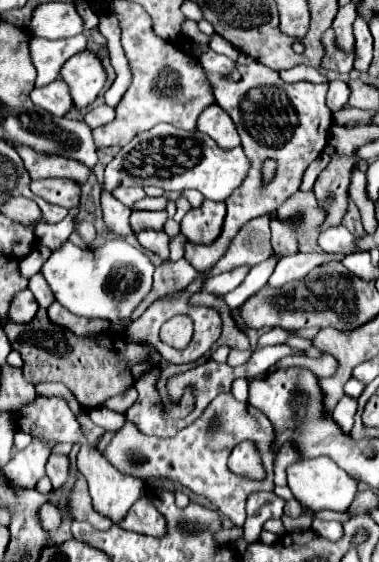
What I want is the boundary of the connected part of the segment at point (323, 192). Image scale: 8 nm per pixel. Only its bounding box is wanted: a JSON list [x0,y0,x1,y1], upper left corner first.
[314,154,356,232]

